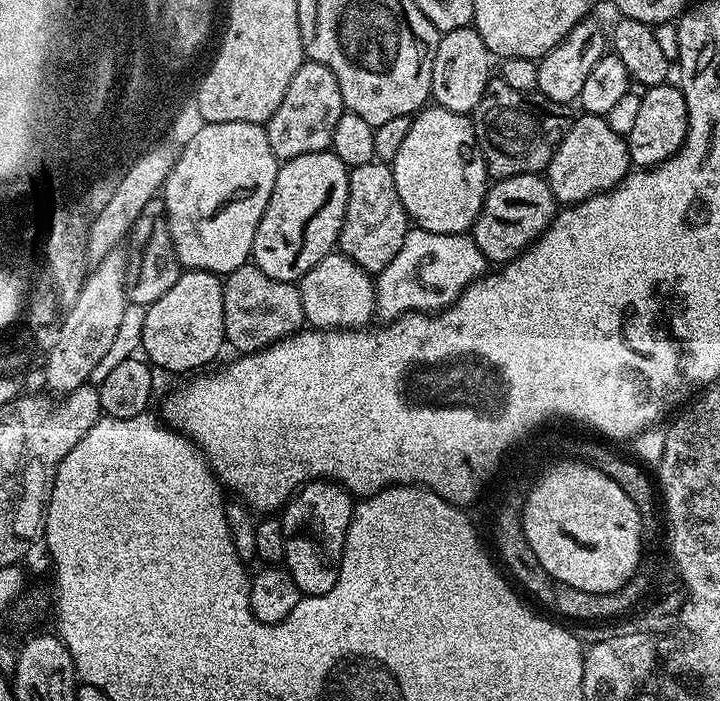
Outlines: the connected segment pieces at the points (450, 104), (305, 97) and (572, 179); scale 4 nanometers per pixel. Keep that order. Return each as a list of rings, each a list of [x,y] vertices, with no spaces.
[[[474,26],[443,33],[438,42],[438,50],[434,54],[431,99],[439,107],[451,112],[470,114],[476,109],[482,94],[488,88],[493,72],[494,57]]]
[[[305,59],[303,66],[290,78],[286,94],[278,110],[268,119],[266,125],[270,138],[270,150],[274,150],[277,161],[298,158],[302,154],[326,152],[331,149],[334,126],[345,111],[342,90],[338,90],[338,78],[326,66]]]
[[[580,114],[568,126],[568,133],[554,150],[546,169],[546,179],[554,198],[561,205],[580,204],[586,198],[608,192],[630,171],[628,141],[608,125],[602,116]]]

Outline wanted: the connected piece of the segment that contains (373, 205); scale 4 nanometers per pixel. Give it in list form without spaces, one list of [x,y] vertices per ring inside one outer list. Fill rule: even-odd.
[[[387,163],[363,164],[349,171],[346,214],[338,241],[339,251],[343,255],[353,260],[356,267],[365,273],[379,274],[382,270],[386,270],[386,266],[390,266],[390,258],[398,254],[398,249],[402,247],[402,238],[406,238],[409,227],[408,211],[402,206],[402,198],[398,198],[398,186],[394,186],[394,174]]]

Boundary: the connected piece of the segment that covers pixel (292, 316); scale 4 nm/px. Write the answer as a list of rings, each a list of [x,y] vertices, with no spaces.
[[[249,262],[223,277],[224,338],[240,354],[261,352],[267,344],[292,336],[305,327],[304,311],[299,287],[262,274],[262,270]]]

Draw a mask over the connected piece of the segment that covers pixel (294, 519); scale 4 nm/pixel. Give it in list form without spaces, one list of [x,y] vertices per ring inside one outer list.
[[[311,480],[291,497],[290,503],[283,509],[286,538],[283,567],[287,568],[304,596],[326,594],[334,582],[338,582],[353,507],[353,497],[339,484],[330,480]]]

